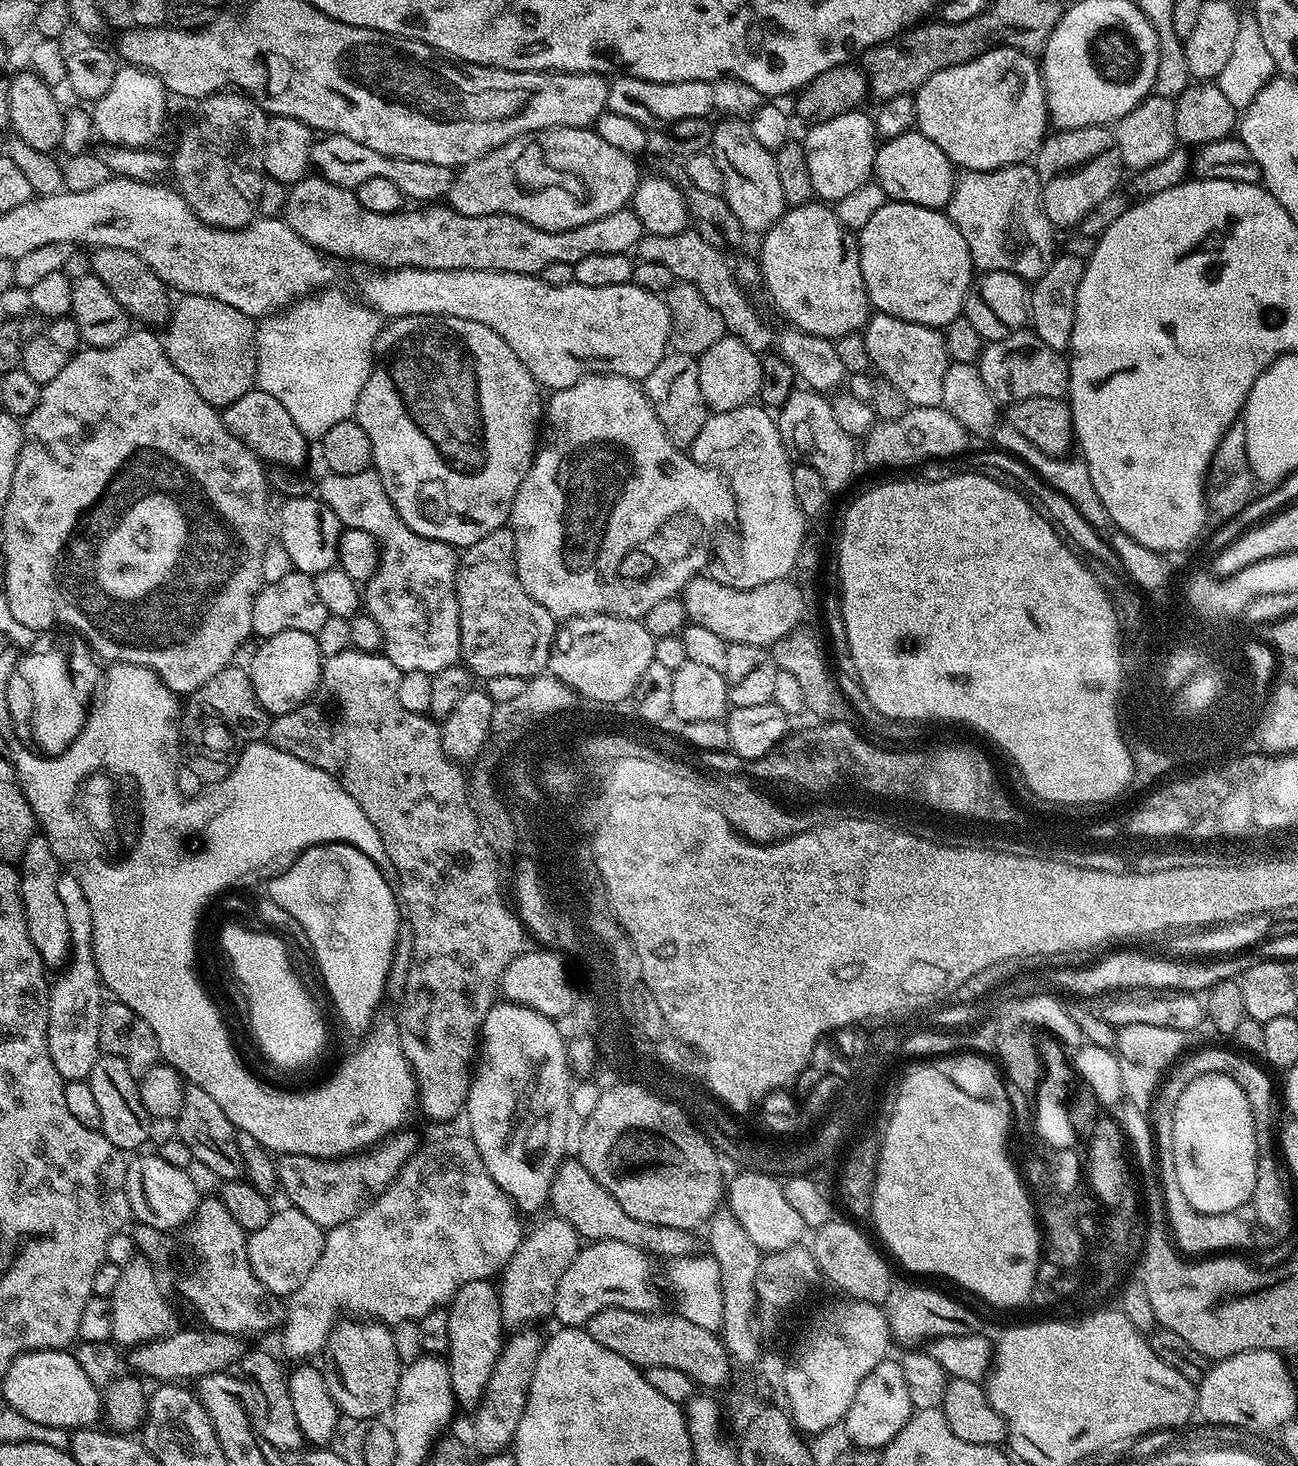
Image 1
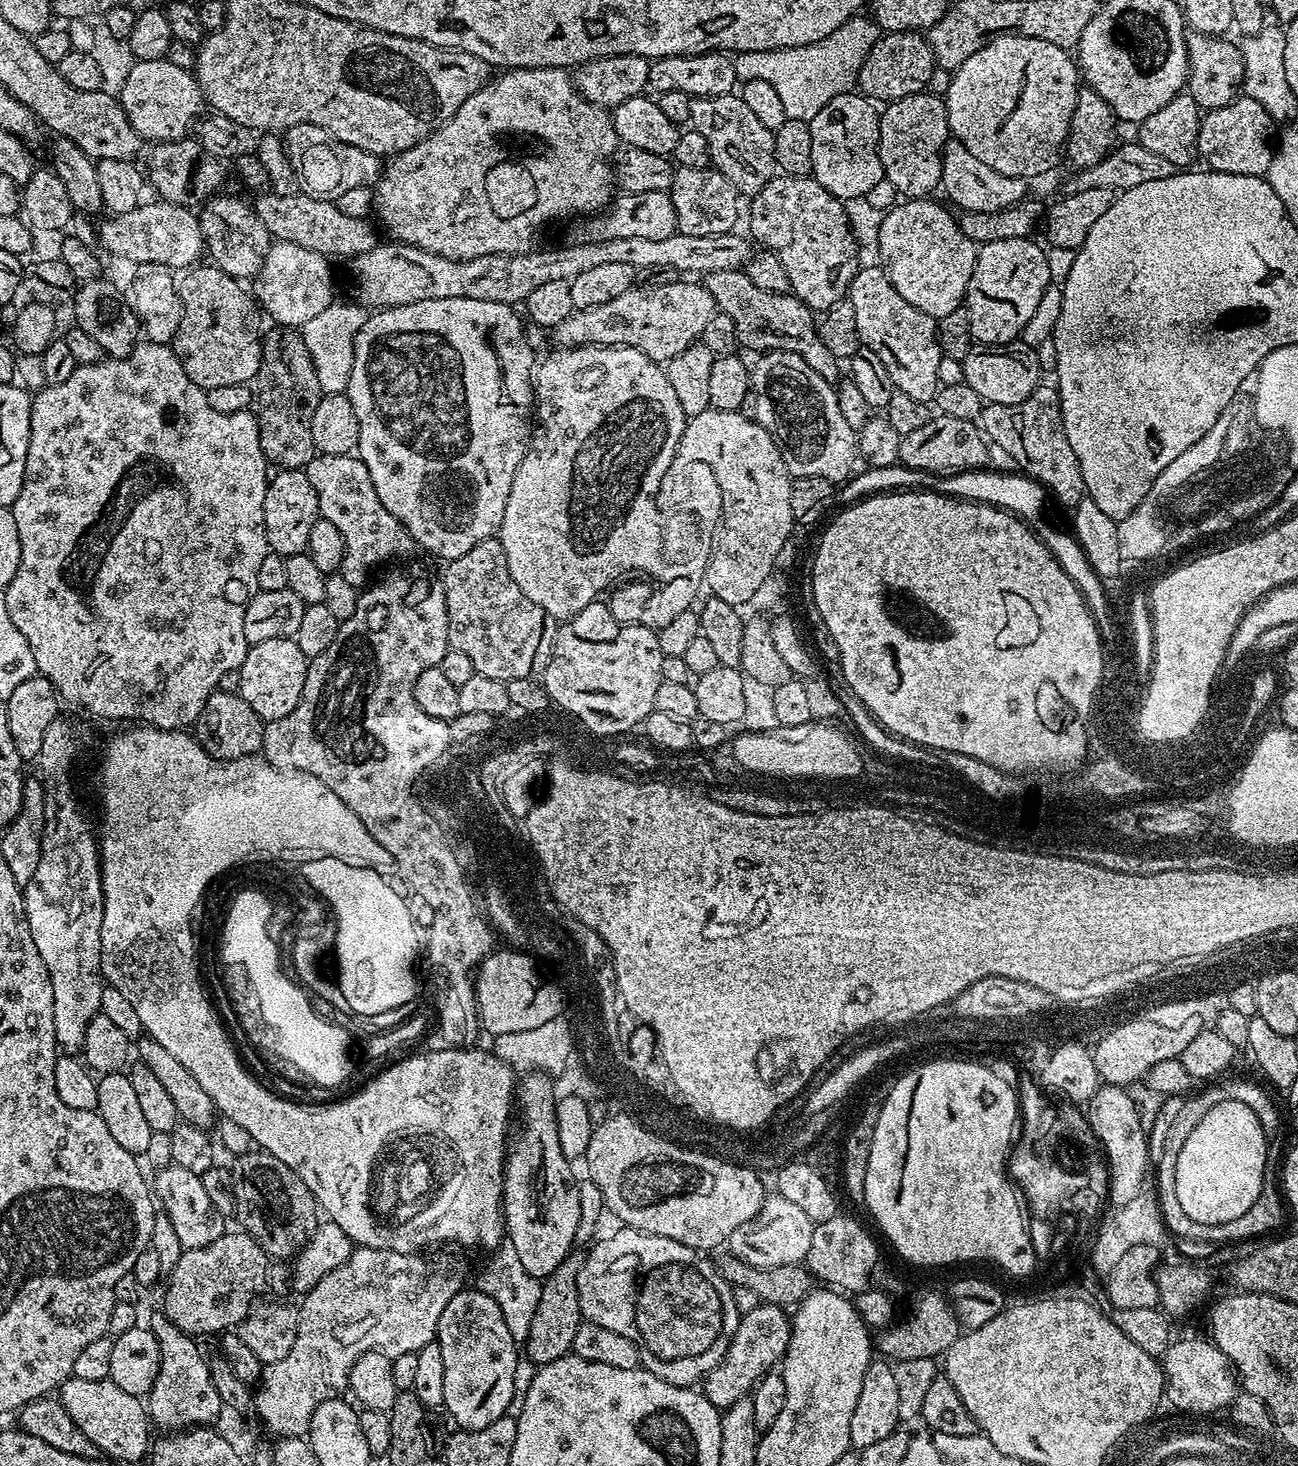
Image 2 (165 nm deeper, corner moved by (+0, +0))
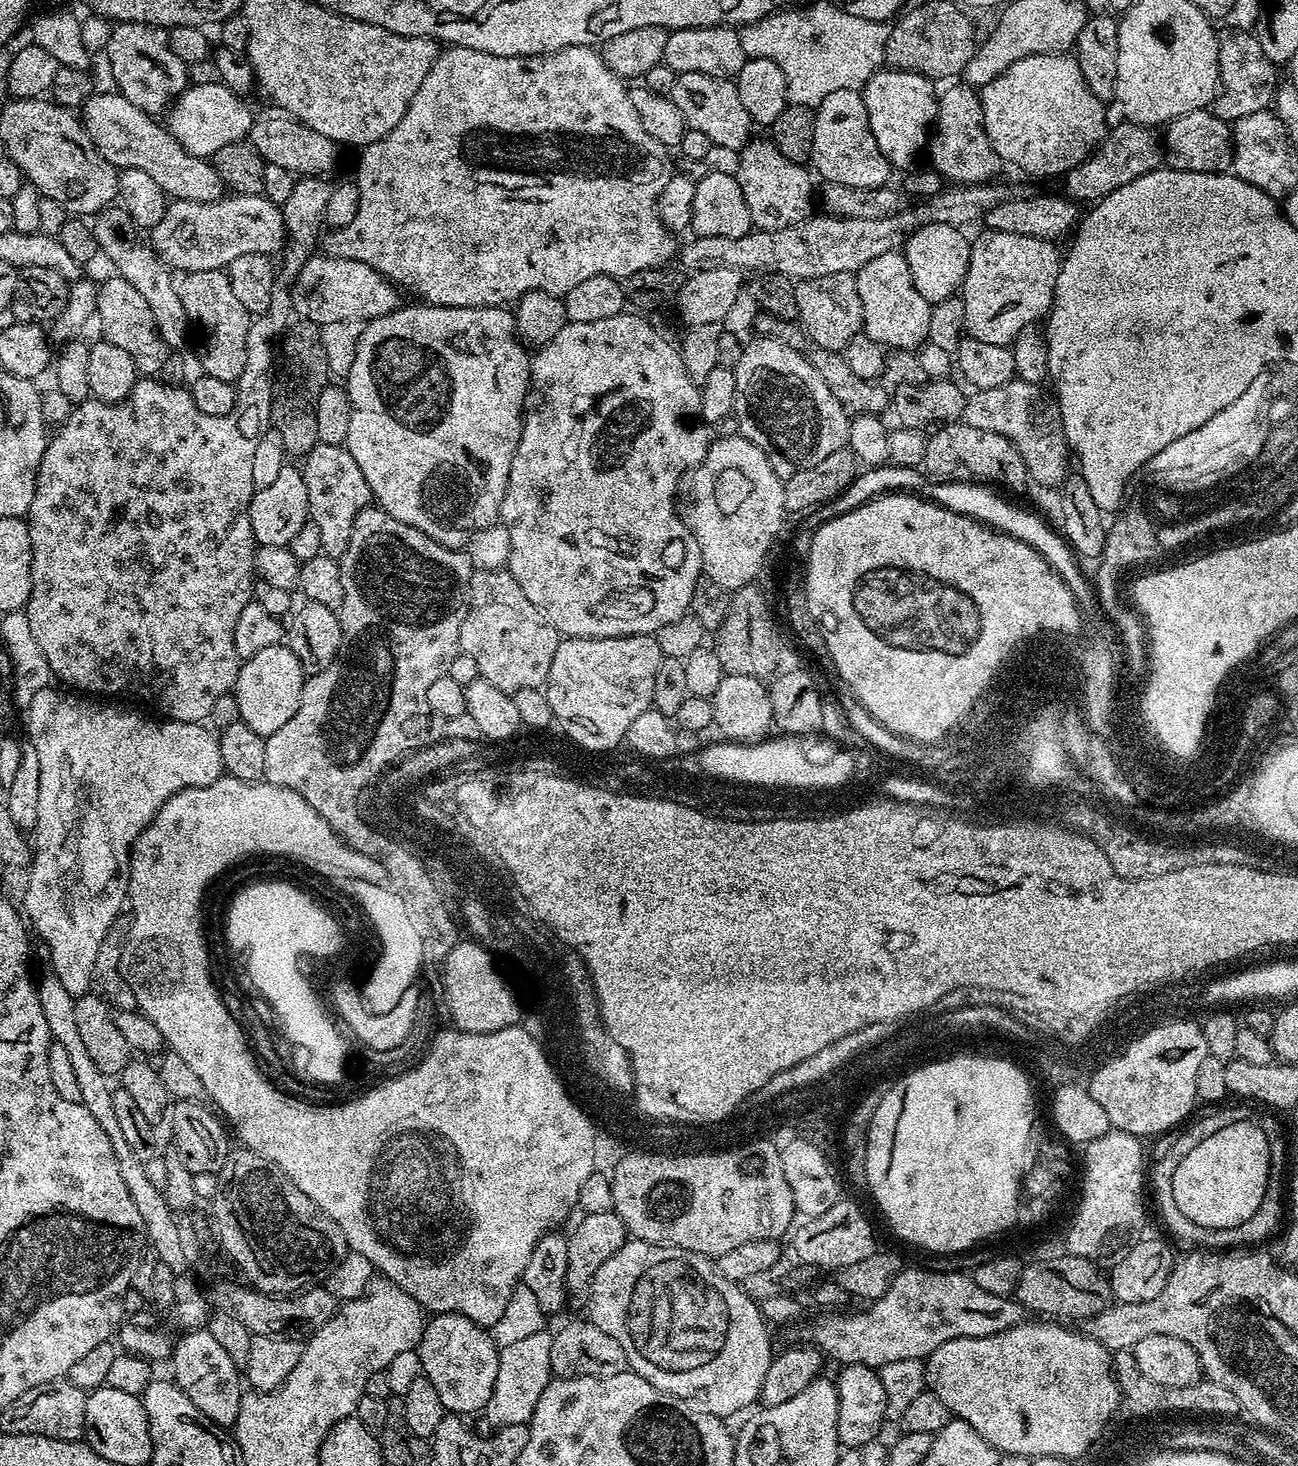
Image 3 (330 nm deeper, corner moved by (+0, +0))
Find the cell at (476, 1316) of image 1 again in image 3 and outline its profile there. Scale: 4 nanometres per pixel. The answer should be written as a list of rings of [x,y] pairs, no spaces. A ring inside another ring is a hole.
[[[442,1312],[433,1315],[425,1323],[418,1351],[420,1371],[428,1379],[430,1386],[438,1390],[438,1398],[442,1398],[445,1413],[465,1414],[464,1412],[476,1411],[479,1413],[486,1408],[488,1403],[492,1402],[492,1391],[498,1375],[500,1348],[493,1339],[493,1333],[485,1325],[476,1324],[460,1312]]]

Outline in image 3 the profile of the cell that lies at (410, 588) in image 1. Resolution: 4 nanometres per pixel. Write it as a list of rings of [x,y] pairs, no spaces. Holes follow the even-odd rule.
[[[317,442],[308,455],[303,457],[302,471],[306,482],[308,519],[314,526],[318,526],[322,537],[320,551],[323,555],[339,558],[346,554],[354,518],[358,518],[361,510],[373,503],[370,486],[366,478],[362,478],[362,470],[348,453],[347,447],[338,444]]]

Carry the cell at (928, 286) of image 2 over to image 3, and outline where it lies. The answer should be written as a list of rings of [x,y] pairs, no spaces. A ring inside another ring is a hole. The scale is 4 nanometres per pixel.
[[[931,224],[911,232],[904,242],[902,251],[910,266],[914,286],[918,294],[922,294],[922,298],[926,298],[931,305],[957,295],[964,287],[972,249],[969,237],[964,237],[964,234],[954,226]]]

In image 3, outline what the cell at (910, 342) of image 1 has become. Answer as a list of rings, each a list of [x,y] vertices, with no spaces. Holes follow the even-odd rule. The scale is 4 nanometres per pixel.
[[[903,251],[870,258],[870,262],[866,262],[866,266],[855,273],[855,278],[858,282],[858,298],[862,298],[864,311],[863,335],[874,338],[874,342],[884,345],[888,350],[916,350],[927,341],[932,305],[922,298],[922,294],[918,294]]]

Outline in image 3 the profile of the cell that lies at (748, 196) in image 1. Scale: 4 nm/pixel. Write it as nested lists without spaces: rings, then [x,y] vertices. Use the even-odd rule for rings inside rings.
[[[679,74],[671,97],[674,106],[682,110],[685,125],[706,134],[717,149],[739,150],[753,139],[754,125],[750,114],[746,114],[746,106],[742,106],[738,98],[735,79],[710,78],[710,74]]]

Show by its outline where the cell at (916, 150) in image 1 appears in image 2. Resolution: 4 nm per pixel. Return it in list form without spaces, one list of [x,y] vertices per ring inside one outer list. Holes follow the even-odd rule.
[[[925,90],[891,101],[880,112],[880,161],[884,179],[894,182],[904,198],[928,198],[941,187],[944,145],[950,139],[948,115],[943,99]]]

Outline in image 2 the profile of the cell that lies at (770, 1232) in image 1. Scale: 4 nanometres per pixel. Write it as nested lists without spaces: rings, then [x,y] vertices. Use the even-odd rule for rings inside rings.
[[[770,1194],[760,1205],[759,1213],[750,1222],[734,1230],[726,1241],[729,1253],[756,1269],[772,1270],[780,1266],[801,1265],[809,1254],[815,1224],[797,1205],[786,1198]]]

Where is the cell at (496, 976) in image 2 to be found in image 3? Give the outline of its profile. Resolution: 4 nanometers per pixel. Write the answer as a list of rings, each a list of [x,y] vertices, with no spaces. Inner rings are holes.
[[[465,939],[451,945],[446,954],[448,964],[446,991],[451,1000],[453,1015],[456,1017],[454,1029],[461,1032],[486,1034],[519,1024],[519,1004],[513,1003],[511,993],[504,984],[500,983],[500,977],[493,971],[490,959],[481,952],[481,947],[476,940]]]

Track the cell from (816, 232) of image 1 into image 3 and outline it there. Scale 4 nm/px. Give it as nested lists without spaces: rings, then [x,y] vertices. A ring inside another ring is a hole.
[[[768,138],[749,140],[739,149],[738,156],[740,161],[737,162],[736,168],[734,167],[734,175],[738,186],[742,186],[742,198],[746,198],[752,223],[759,231],[773,232],[789,228],[813,215],[813,177],[805,165],[790,162],[790,158],[783,156]]]

